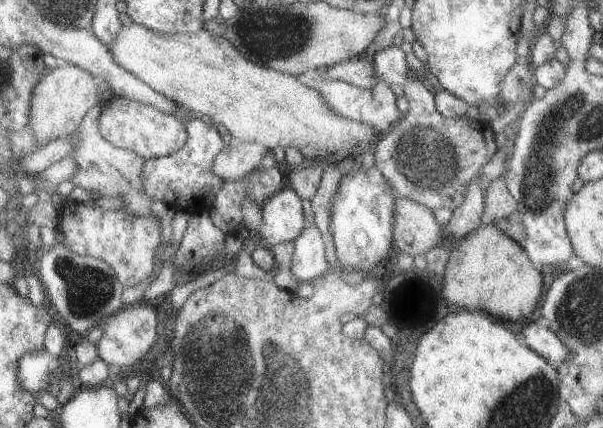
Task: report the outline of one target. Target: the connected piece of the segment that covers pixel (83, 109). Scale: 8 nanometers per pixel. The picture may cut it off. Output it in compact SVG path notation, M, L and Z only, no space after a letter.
M59 62L58 67L47 69L46 74L32 90L28 128L34 132L38 142L47 142L68 137L80 127L86 114L99 104L98 80L86 70L74 64Z

